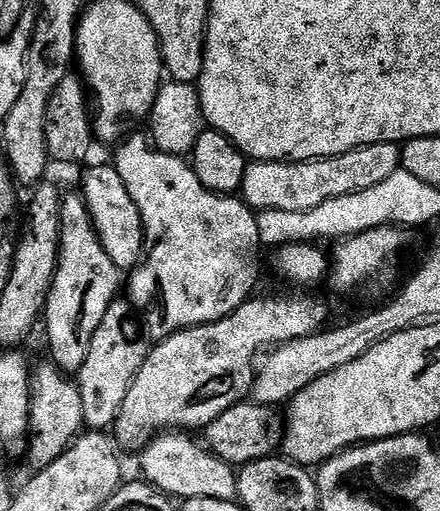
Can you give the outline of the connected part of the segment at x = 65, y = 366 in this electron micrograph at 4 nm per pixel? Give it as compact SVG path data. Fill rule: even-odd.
M75 191L61 200L61 233L59 235L59 262L51 290L47 292L45 321L47 317L47 345L51 348L50 360L57 368L68 375L80 372L85 363L85 355L89 355L89 343L93 343L93 335L97 327L101 327L101 319L105 319L105 311L117 300L121 293L121 270L109 259L105 247L99 241L97 231L91 222L87 205L83 202L82 192Z

